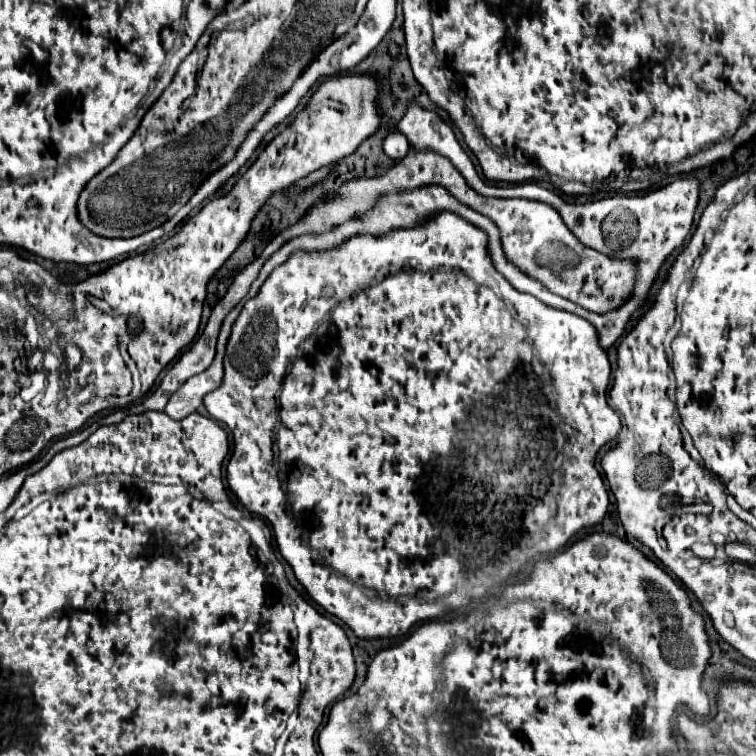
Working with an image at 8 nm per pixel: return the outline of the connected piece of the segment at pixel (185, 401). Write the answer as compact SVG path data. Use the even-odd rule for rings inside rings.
M216 354L216 360L212 362L212 368L208 368L208 372L202 372L200 376L192 376L192 380L188 380L188 384L184 384L180 392L174 392L170 396L170 402L164 410L170 418L182 420L188 414L196 412L198 406L202 404L202 398L220 386L224 376L222 358L224 354Z

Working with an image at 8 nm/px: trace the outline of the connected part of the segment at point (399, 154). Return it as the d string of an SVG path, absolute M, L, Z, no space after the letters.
M392 132L386 136L384 140L384 152L392 158L392 160L402 160L408 154L408 140L404 140L404 134L400 132Z

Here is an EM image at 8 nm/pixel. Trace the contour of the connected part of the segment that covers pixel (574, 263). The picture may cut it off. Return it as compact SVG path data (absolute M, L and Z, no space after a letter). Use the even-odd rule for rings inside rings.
M452 168L452 196L456 200L460 200L462 204L466 204L468 208L480 212L482 216L488 216L500 230L500 240L502 240L502 252L506 256L506 260L510 264L514 264L518 270L522 270L526 276L542 282L552 294L558 294L566 300L572 300L574 304L590 310L590 312L606 312L612 308L618 308L618 304L624 302L624 298L630 296L630 288L634 284L634 264L630 260L616 260L616 258L608 258L592 248L584 248L576 236L572 236L572 232L568 232L568 226L560 220L560 214L544 204L544 202L534 202L534 200L500 200L500 198L484 198L480 194L476 194L466 180L460 176L460 172L456 172L456 168ZM540 252L540 260L542 260L542 252L548 252L548 264L540 266L536 264L536 254Z

